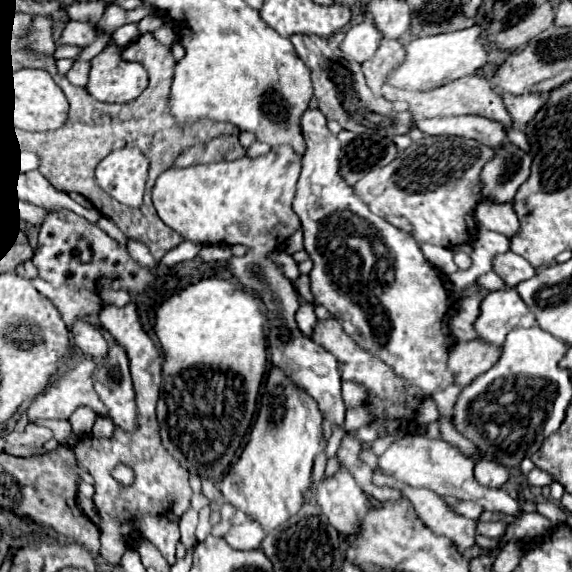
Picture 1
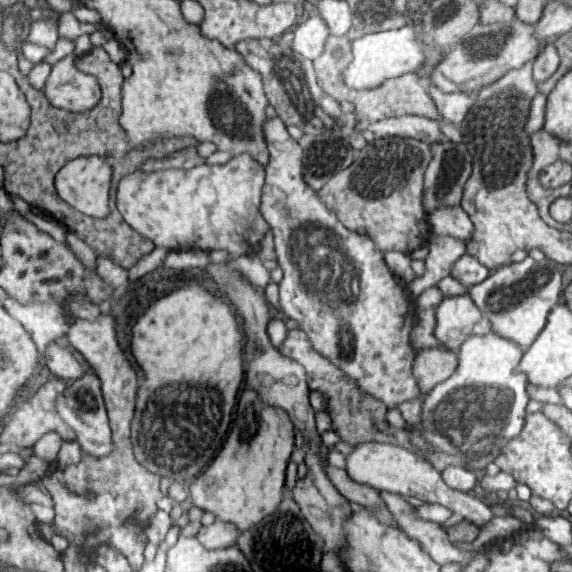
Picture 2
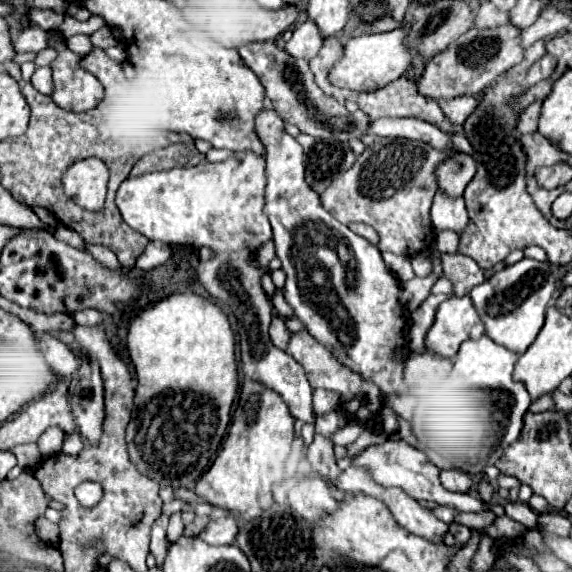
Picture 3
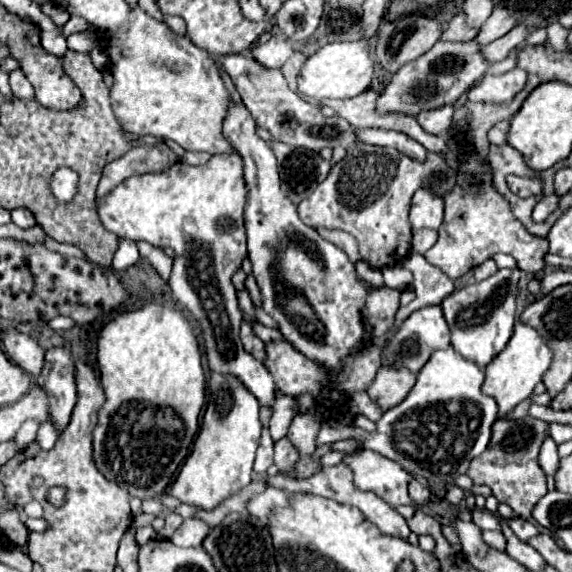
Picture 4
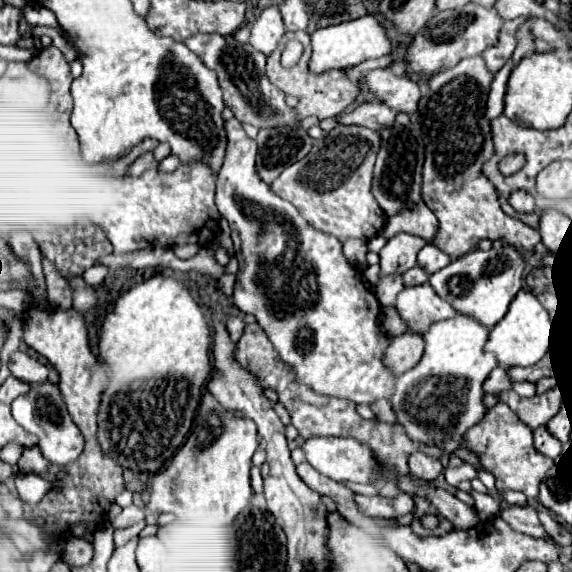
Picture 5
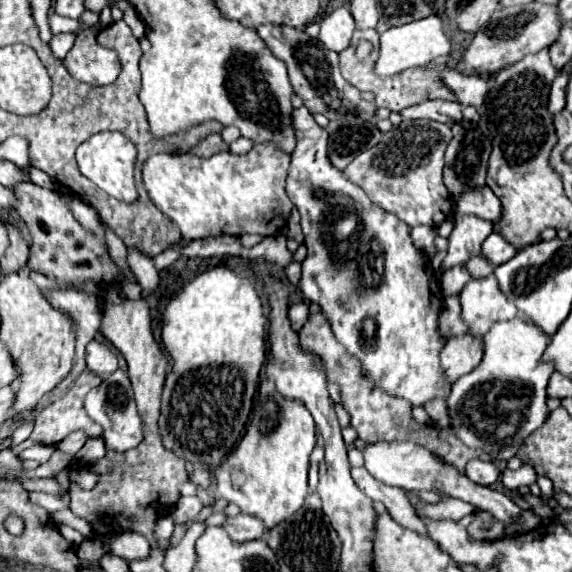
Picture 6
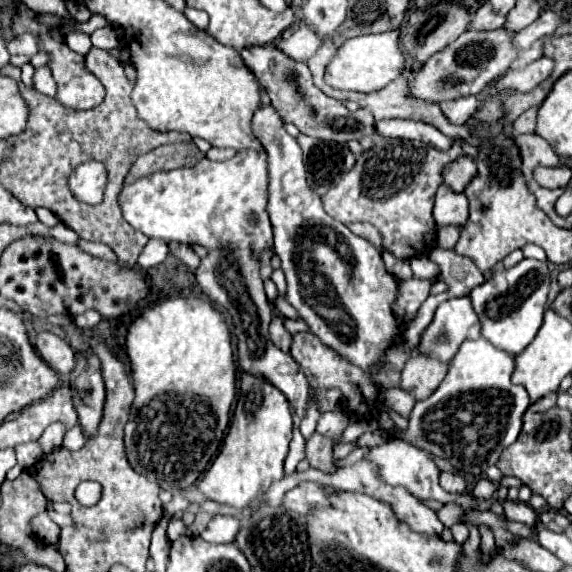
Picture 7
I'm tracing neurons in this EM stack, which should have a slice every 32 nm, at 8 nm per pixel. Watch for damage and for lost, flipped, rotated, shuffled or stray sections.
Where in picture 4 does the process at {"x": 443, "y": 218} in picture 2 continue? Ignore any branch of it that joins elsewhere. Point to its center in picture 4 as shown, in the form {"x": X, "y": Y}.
{"x": 426, "y": 213}

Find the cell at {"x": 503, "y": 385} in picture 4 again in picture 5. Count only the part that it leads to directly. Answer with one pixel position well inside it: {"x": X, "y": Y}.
{"x": 521, "y": 339}

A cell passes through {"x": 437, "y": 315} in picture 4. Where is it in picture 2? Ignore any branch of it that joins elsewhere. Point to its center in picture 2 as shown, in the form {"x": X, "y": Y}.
{"x": 457, "y": 317}

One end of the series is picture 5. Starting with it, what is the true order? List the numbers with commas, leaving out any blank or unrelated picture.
5, 6, 2, 1, 3, 7, 4

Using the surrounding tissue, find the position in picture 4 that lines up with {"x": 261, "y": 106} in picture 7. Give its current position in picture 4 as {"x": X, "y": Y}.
{"x": 236, "y": 112}

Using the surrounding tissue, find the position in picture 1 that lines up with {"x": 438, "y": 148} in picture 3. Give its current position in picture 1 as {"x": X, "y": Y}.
{"x": 496, "y": 148}

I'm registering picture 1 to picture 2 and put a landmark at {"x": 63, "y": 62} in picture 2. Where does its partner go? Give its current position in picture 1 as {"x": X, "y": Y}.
{"x": 104, "y": 55}

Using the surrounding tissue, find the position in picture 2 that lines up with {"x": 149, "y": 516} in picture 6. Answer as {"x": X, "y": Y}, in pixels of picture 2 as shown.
{"x": 126, "y": 527}

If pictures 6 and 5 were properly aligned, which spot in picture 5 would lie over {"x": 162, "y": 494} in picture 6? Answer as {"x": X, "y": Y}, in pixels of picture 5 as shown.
{"x": 103, "y": 505}

